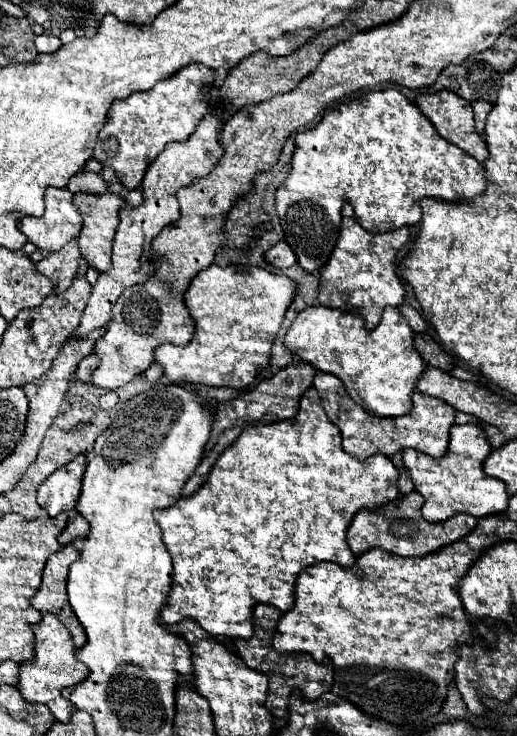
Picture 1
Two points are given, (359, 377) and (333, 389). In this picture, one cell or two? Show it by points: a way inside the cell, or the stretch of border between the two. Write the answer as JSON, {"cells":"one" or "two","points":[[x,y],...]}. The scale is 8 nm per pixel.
{"cells":"two","points":[[318,372],[324,371],[339,377],[343,381],[349,397],[356,401],[357,405],[360,405],[367,413],[373,415]]}

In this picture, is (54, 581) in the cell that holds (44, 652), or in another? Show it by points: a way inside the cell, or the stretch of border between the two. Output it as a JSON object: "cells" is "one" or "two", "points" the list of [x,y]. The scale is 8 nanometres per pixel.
{"cells":"two","points":[[43,613],[51,612],[57,616],[57,619],[59,619],[59,621],[69,630],[69,633],[71,633],[73,643],[75,644],[76,649]]}

